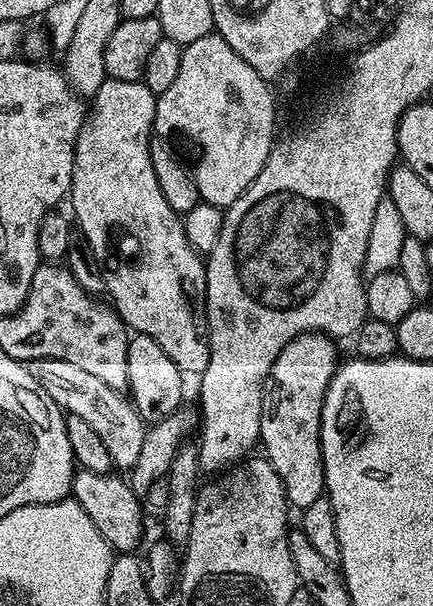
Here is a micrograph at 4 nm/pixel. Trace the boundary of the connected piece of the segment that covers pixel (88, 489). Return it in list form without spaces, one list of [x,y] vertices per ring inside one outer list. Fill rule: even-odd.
[[[78,469],[73,476],[72,501],[77,502],[91,516],[91,524],[99,528],[103,540],[117,552],[133,552],[145,534],[145,514],[142,499],[132,490],[130,483],[116,473],[96,474]]]

